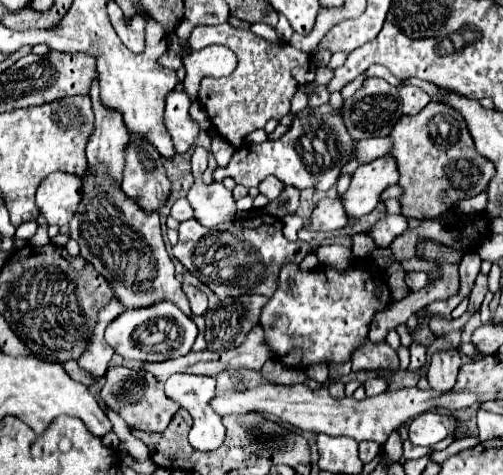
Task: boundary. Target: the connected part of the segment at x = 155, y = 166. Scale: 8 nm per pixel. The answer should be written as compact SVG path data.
M131 139L125 151L125 161L123 191L127 197L147 213L159 211L171 193L171 183L165 175L161 155L151 147L151 143Z

